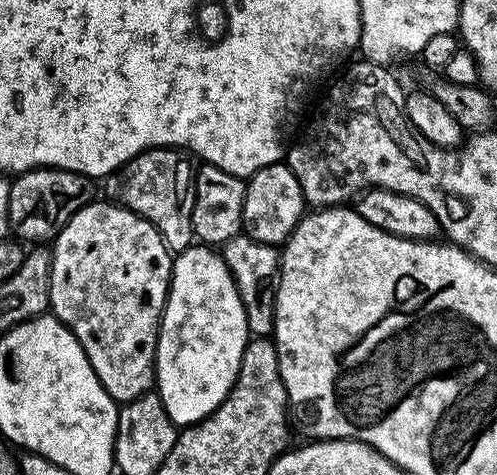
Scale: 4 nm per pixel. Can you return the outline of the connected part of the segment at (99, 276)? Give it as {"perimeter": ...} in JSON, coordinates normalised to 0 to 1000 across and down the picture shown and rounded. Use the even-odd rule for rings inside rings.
{"perimeter":[[[183,427],[153,444],[137,459],[133,474],[125,476],[113,499],[105,507],[105,531],[101,535],[101,640],[107,665],[119,676],[127,676],[153,705],[153,714],[169,731],[201,806],[217,823],[217,832],[233,846],[252,848],[272,844],[276,836],[286,836],[292,827],[304,825],[312,808],[310,798],[310,749],[318,728],[318,682],[326,676],[326,657],[334,644],[334,625],[342,619],[342,560],[346,556],[346,535],[326,507],[326,497],[318,491],[318,480],[292,465],[262,440],[235,427],[211,427],[197,432]]]}

